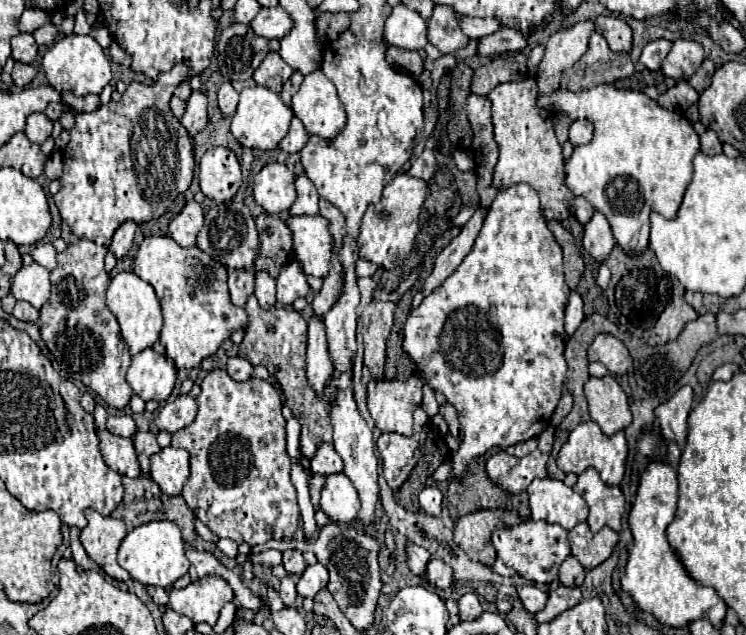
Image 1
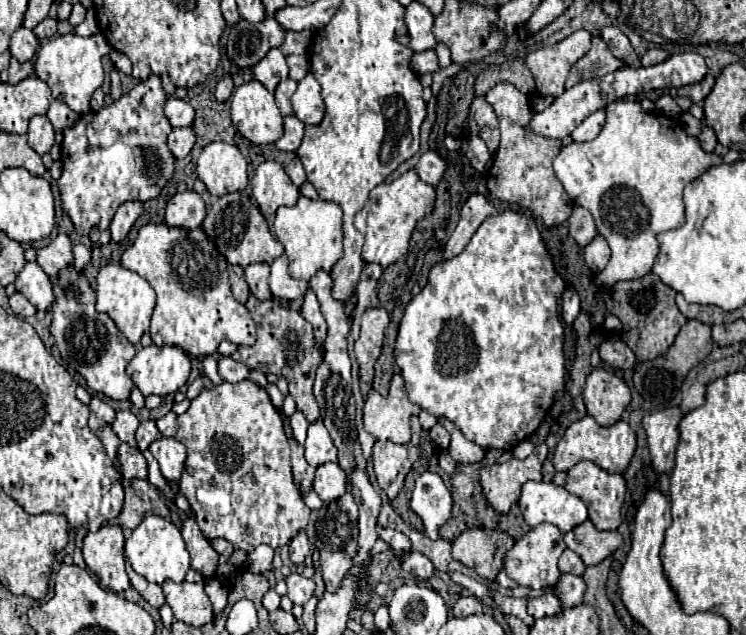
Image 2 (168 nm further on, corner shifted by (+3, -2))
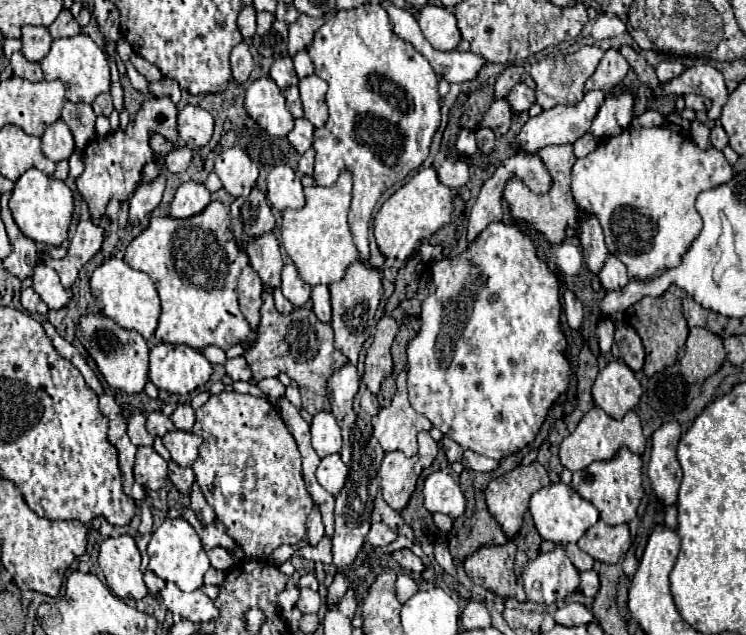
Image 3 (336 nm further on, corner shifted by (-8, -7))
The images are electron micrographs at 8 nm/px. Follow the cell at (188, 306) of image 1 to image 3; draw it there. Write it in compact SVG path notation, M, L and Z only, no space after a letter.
M211 201L199 215L191 219L175 217L151 217L149 227L141 231L125 249L125 261L151 277L161 299L161 317L155 329L155 337L165 343L185 343L193 349L203 349L207 345L219 345L227 351L237 343L255 343L255 331L249 329L237 303L237 279L245 265L249 265L247 253L239 249L239 243L229 231L229 211L219 201Z

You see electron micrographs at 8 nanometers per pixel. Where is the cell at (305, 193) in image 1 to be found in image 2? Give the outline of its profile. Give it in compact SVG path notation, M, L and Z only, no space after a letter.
M294 158L288 166L286 166L286 174L290 176L292 184L296 186L302 186L306 182L306 174L304 174L304 168L302 168L302 162L298 158Z

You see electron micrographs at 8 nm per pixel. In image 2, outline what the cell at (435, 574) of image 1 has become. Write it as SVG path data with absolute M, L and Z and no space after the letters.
M408 552L402 560L402 568L422 580L430 580L434 574L436 574L436 568L434 564L430 562L428 556L420 554L420 552Z

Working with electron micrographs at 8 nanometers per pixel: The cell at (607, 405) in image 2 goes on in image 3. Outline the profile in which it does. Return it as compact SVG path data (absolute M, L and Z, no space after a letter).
M623 361L607 363L593 383L595 403L615 419L621 419L629 409L633 409L639 403L641 393L641 383Z

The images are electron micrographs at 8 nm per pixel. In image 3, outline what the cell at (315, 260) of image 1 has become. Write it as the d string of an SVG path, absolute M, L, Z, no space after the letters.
M341 171L339 179L331 187L305 187L305 205L301 209L283 211L281 239L287 255L297 265L299 275L309 285L331 285L339 281L347 267L359 259L359 251L353 243L351 229L347 225L347 213L351 203L351 171Z

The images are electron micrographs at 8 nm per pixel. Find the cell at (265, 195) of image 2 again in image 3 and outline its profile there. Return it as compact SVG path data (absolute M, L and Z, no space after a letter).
M277 165L267 175L267 199L279 211L303 207L305 203L303 185L301 185L301 179L295 177L289 165Z

